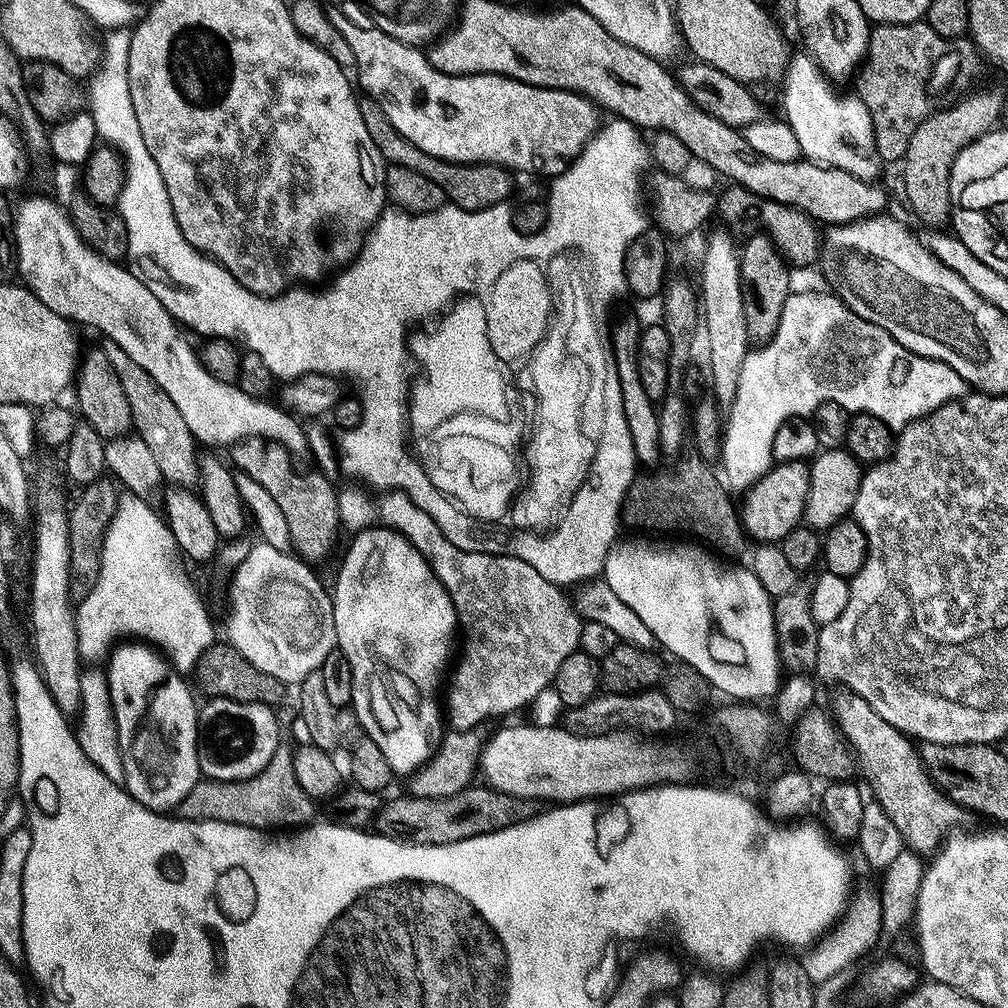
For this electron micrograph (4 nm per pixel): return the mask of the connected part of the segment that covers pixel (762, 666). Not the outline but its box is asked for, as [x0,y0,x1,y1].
[602,539,782,702]

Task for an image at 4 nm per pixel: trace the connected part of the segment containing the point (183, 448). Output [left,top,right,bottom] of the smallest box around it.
[100,339,198,487]

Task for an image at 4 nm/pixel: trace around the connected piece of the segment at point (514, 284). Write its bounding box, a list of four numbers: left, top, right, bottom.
[488,264,550,364]

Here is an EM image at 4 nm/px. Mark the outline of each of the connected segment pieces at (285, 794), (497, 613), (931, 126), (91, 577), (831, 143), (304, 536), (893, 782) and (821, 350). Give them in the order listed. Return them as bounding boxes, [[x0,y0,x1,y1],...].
[[179,746,314,830],[376,492,582,730],[902,88,1005,230],[68,476,120,604],[782,52,882,181],[231,436,342,562],[832,690,962,854],[722,291,966,490]]

